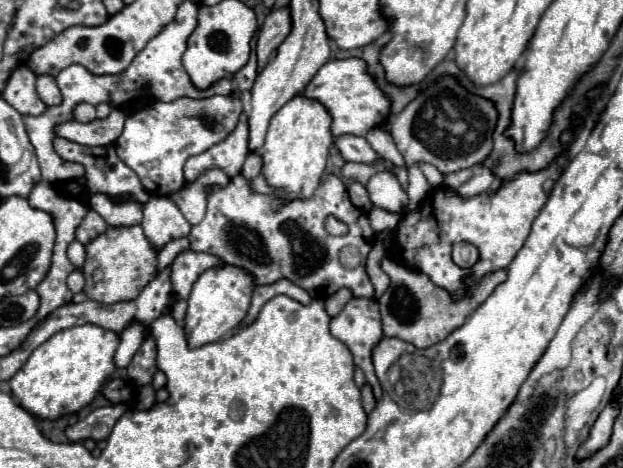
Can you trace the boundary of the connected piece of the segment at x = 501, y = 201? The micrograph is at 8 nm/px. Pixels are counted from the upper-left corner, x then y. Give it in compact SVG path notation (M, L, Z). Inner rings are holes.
M600 84L586 94L588 100L586 114L584 116L572 114L570 128L564 130L564 134L560 136L562 152L556 156L556 162L552 162L552 166L546 166L544 170L536 170L536 174L516 174L516 178L508 178L508 182L500 182L500 190L492 190L492 194L482 192L466 200L452 188L444 188L444 186L434 188L426 196L426 202L422 202L420 208L408 210L402 216L398 228L392 232L394 236L388 246L388 254L394 260L398 260L404 268L408 266L418 268L438 288L444 288L452 296L452 300L464 298L468 290L476 282L480 282L480 278L484 278L486 274L508 268L508 262L512 262L512 258L516 258L516 254L524 246L532 222L536 220L536 216L540 214L540 210L548 200L550 192L544 190L544 182L546 180L556 182L560 178L560 170L568 160L568 148L574 142L576 132L582 130L586 118L592 114L596 102L602 100L604 92L606 92L606 84ZM456 242L470 242L478 248L480 258L472 268L462 268L452 262L450 254L452 254L452 244Z

